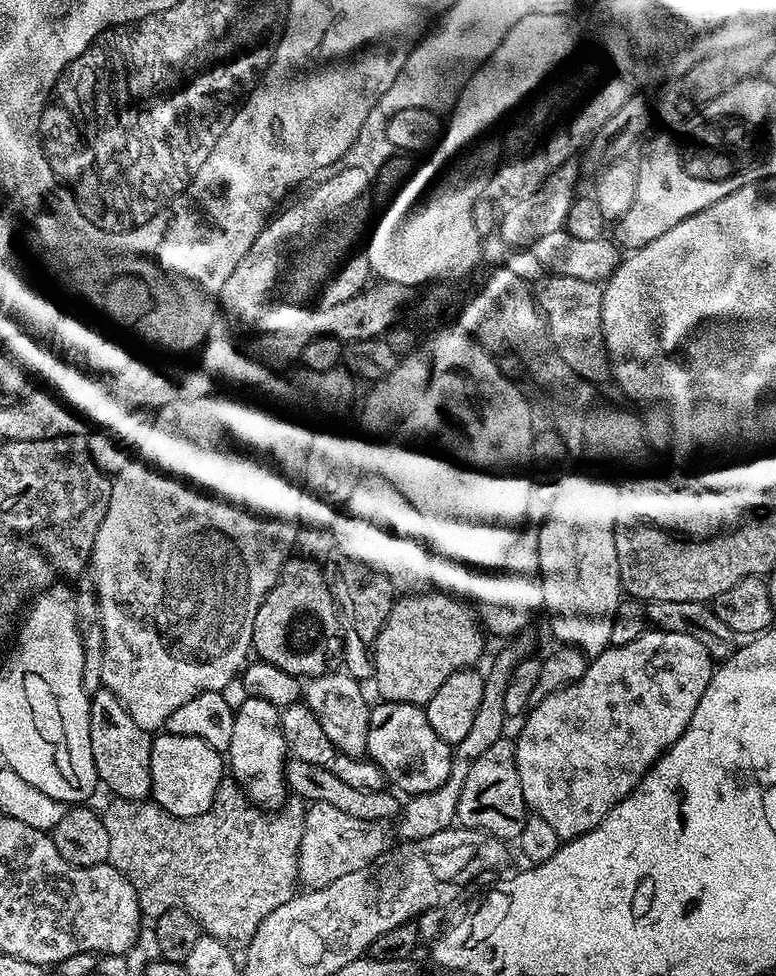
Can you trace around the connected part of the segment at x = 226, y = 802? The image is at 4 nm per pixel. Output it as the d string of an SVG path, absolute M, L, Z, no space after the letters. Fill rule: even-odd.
M231 778L220 781L210 810L194 818L170 814L163 806L148 798L112 798L109 801L102 808L104 825L110 837L107 863L117 868L130 882L130 886L134 886L138 906L145 917L155 918L166 914L166 910L171 908L184 908L199 922L207 935L232 946L247 946L254 938L258 926L262 926L266 914L274 914L282 902L290 902L290 898L297 895L305 801L289 799L279 810L257 808Z

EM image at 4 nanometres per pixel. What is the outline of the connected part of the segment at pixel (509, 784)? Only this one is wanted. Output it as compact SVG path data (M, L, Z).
M501 738L471 767L458 800L456 820L461 828L489 832L502 841L512 842L522 834L522 826L529 815L530 809L522 794L522 778L518 778L515 743Z

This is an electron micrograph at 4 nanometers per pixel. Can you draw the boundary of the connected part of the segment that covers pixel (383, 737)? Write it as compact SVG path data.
M393 700L375 705L370 714L366 746L367 759L384 771L387 783L401 793L408 792L409 797L434 792L450 778L453 745L434 734L434 726L430 726L421 705Z

